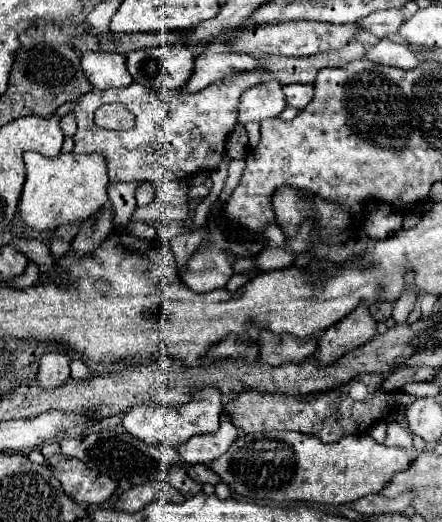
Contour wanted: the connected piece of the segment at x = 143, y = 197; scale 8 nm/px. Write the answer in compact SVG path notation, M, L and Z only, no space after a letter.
M151 182L141 184L141 186L137 188L137 192L135 192L137 206L145 206L145 204L149 204L153 198L155 198L155 184L151 184Z

